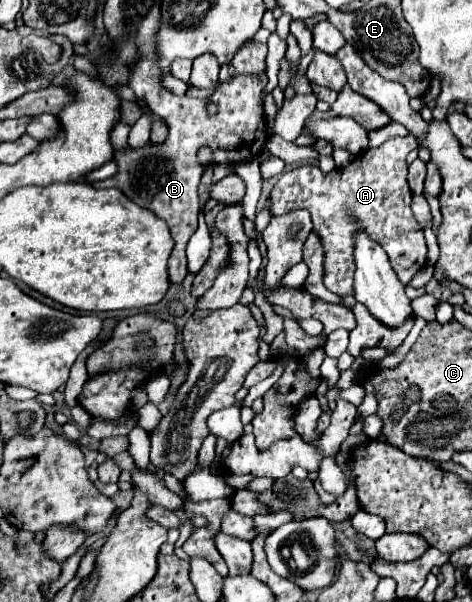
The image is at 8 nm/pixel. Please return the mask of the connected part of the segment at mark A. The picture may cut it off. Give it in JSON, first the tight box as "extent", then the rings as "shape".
{"extent":[270,137,426,295],"shape":[[[396,137],[380,145],[378,149],[368,149],[356,155],[350,165],[322,175],[314,165],[304,165],[284,173],[270,193],[270,211],[272,215],[284,215],[288,211],[306,209],[312,215],[314,231],[320,235],[326,261],[324,261],[324,285],[340,295],[352,295],[352,245],[354,231],[364,231],[372,241],[378,241],[380,247],[390,257],[392,269],[404,285],[426,265],[426,241],[422,227],[418,225],[410,209],[410,187],[408,187],[408,167],[406,155],[418,149],[416,137]]]}

